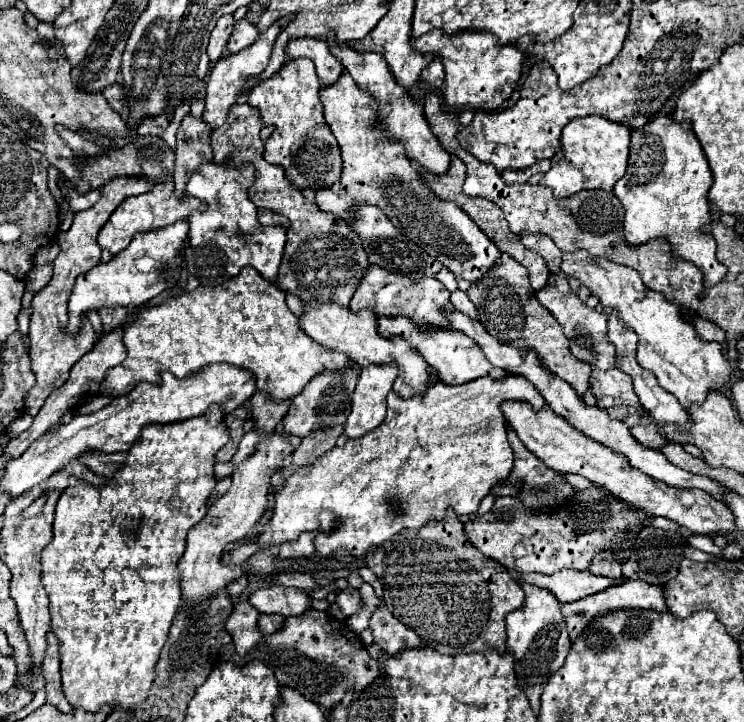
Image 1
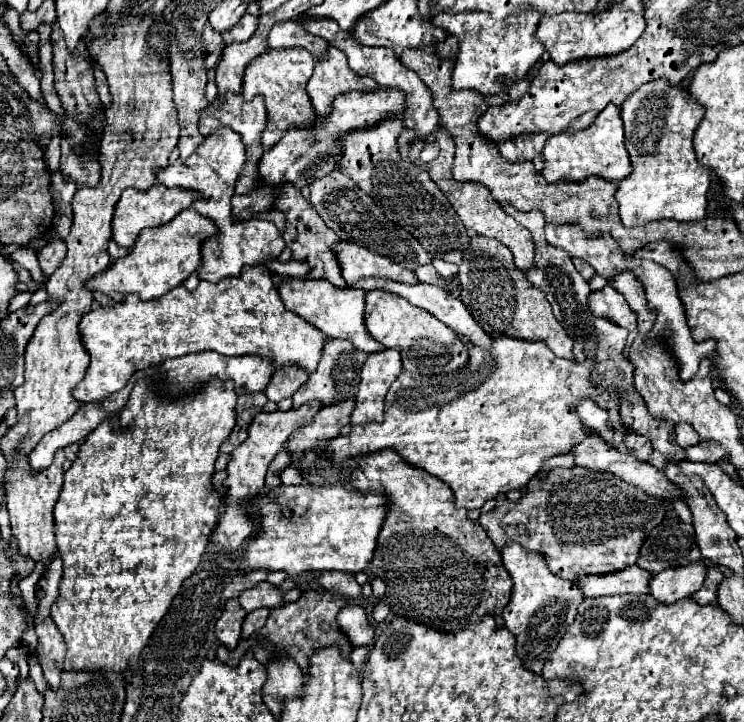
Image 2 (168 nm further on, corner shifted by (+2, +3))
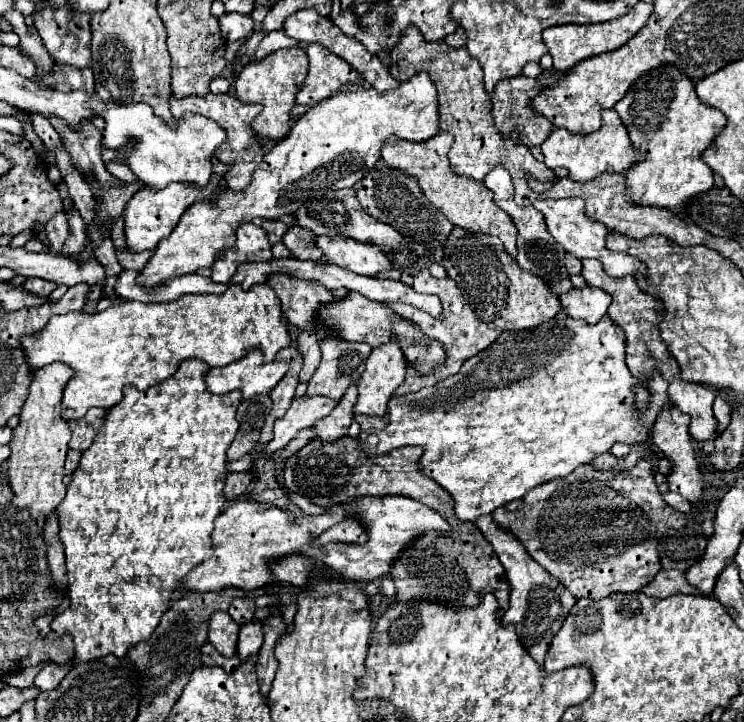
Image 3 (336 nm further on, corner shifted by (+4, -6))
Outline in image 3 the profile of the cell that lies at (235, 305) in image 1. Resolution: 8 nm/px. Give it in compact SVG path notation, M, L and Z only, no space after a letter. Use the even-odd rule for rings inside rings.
M234 284L220 296L188 294L180 302L168 302L168 306L122 302L94 314L68 312L64 316L52 316L40 332L20 338L30 378L34 370L52 362L64 362L74 370L62 396L62 420L66 422L82 418L92 406L114 406L120 402L126 384L146 390L162 382L186 358L198 358L210 366L224 366L244 358L252 348L262 348L266 362L272 362L276 352L288 344L290 336L282 318L280 300L268 284L256 284L250 290Z

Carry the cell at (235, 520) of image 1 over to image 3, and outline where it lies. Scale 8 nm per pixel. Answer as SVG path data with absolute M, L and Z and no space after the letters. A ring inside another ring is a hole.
M294 396L290 408L286 410L286 414L280 420L276 420L276 424L274 424L274 440L266 448L256 446L250 456L258 458L260 454L276 454L300 430L310 428L320 418L328 416L334 410L336 404L338 402L332 402L330 398L324 398L324 396L300 396L300 398Z

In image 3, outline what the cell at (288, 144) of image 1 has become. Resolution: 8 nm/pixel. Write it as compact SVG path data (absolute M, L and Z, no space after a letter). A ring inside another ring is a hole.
M300 46L294 48L284 48L278 52L272 52L270 56L258 60L258 62L250 62L248 66L244 66L238 72L238 78L234 78L234 94L240 102L258 102L262 106L262 112L252 120L252 130L256 134L268 136L272 140L282 140L290 126L290 110L296 104L296 90L300 88L300 82L306 78L308 74L308 56L306 50Z

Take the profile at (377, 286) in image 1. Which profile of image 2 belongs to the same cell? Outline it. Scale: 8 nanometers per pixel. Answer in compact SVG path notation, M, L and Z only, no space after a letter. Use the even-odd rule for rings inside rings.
M346 241L336 245L338 263L342 265L342 277L346 279L348 287L354 287L360 279L388 279L398 281L406 285L418 285L418 277L412 271L406 271L392 263L386 257L378 257L376 253L370 253L368 249L362 249L360 245L350 245Z

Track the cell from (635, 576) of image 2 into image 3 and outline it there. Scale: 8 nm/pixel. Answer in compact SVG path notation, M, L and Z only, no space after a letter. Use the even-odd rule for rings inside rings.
M662 570L656 574L656 578L642 590L644 594L652 596L652 598L668 598L674 594L694 594L694 596L702 596L702 592L688 584L686 574L682 570Z

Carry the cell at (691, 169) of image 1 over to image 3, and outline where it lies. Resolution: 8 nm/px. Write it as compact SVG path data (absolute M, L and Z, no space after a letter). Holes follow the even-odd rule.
M662 64L640 76L630 92L614 106L628 128L632 144L640 152L644 170L628 170L628 198L646 206L660 206L682 212L688 198L714 186L714 172L704 166L702 154L712 140L724 130L726 116L700 102L694 82L674 64Z

